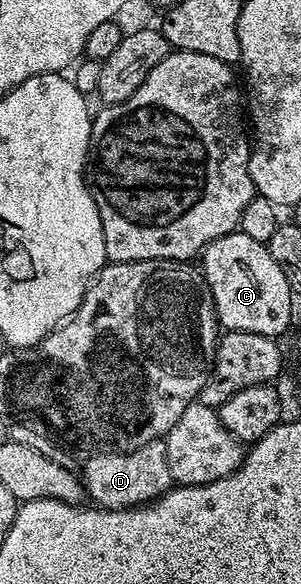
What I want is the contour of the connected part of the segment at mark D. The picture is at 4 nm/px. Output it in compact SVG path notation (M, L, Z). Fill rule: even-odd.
M163 440L142 445L142 449L123 453L92 455L84 463L82 482L87 498L104 509L127 509L153 503L173 486Z

